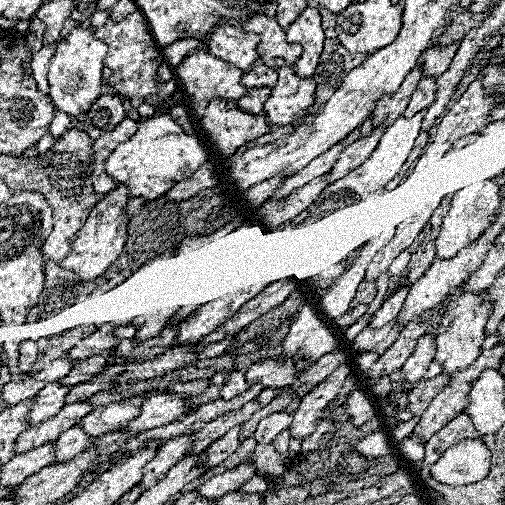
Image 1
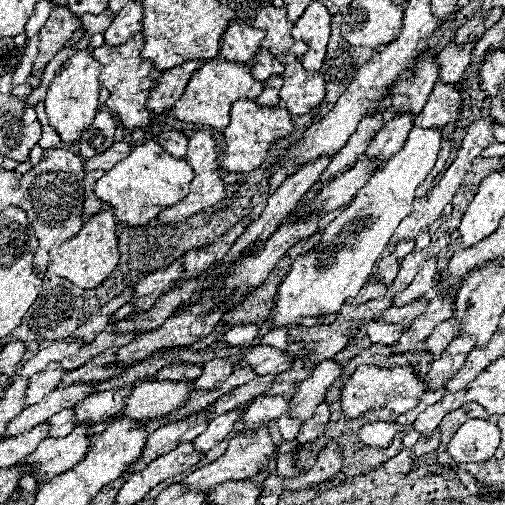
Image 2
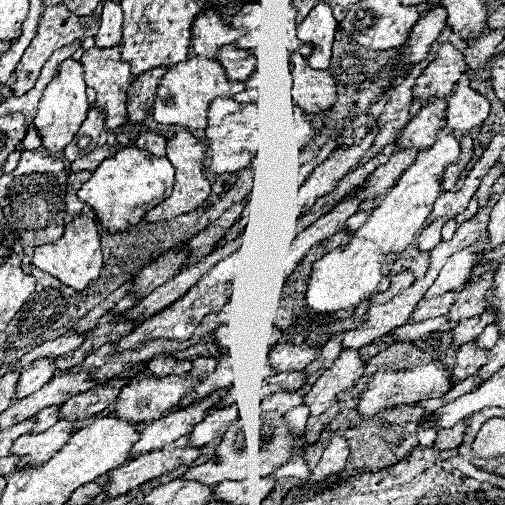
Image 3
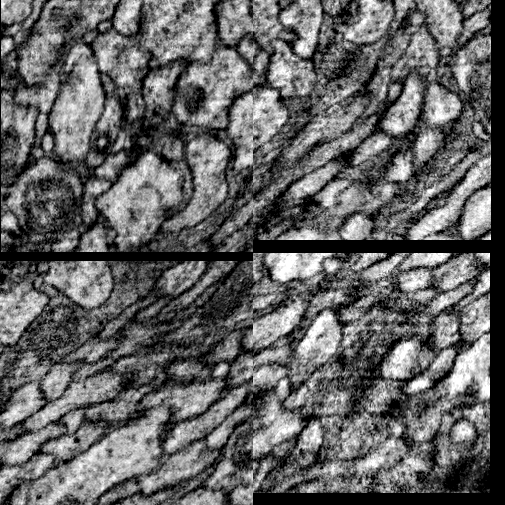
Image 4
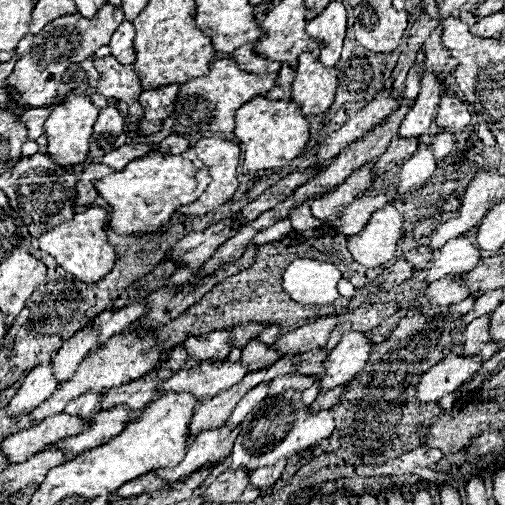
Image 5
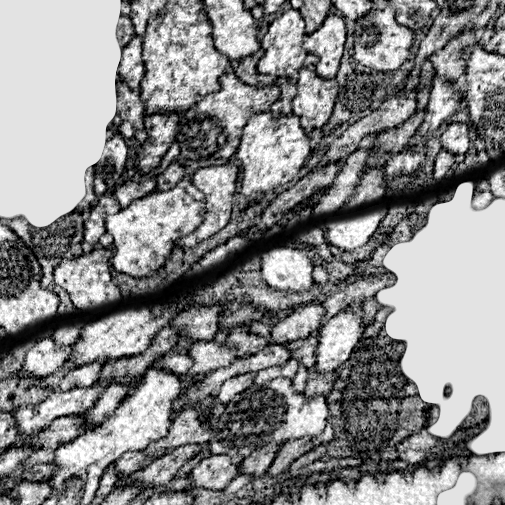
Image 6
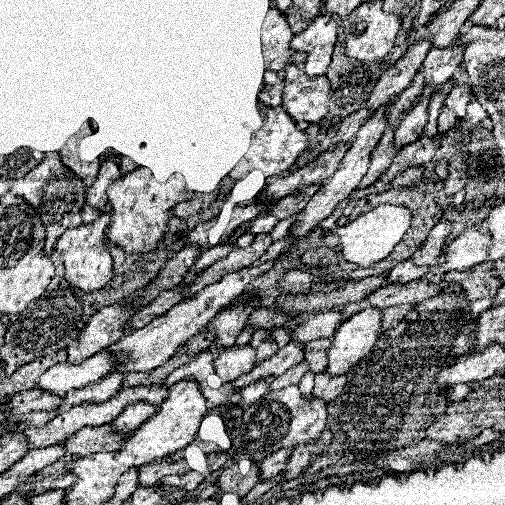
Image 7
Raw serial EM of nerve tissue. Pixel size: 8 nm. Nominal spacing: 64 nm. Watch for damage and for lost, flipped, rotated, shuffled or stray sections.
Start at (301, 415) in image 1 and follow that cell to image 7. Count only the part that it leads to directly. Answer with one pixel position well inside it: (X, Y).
(353, 341)

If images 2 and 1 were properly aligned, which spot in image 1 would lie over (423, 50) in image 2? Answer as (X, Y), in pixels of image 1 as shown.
(416, 45)

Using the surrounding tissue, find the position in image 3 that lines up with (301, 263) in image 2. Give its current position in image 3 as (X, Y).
(326, 262)

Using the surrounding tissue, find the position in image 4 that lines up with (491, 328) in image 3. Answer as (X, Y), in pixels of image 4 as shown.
(456, 306)

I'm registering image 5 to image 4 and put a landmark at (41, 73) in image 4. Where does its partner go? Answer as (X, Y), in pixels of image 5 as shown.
(38, 89)

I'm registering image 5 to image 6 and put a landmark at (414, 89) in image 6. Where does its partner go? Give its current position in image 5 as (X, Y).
(411, 70)

